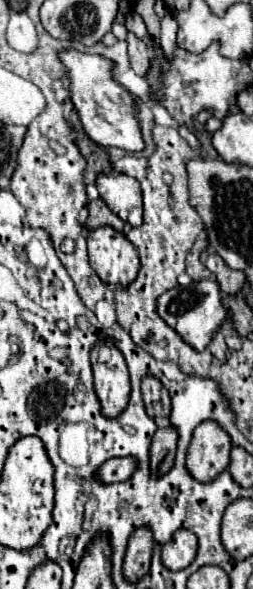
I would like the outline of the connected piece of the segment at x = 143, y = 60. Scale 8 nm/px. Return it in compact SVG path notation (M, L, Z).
M131 31L127 33L127 43L129 43L129 59L131 59L131 67L135 69L137 75L145 77L149 71L149 49L143 43L143 39L139 39L137 35L133 35Z

